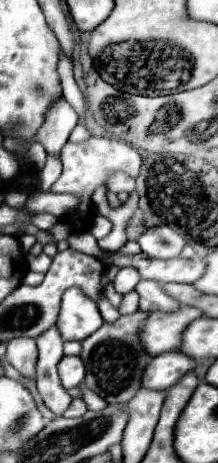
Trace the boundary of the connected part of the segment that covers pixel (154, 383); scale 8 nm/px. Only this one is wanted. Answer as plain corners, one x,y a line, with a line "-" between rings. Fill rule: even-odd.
167,351
167,353
151,359
151,363
143,375
143,387
165,391
165,389
173,387
183,375
187,375
195,367
197,367
195,359
191,359
179,351

